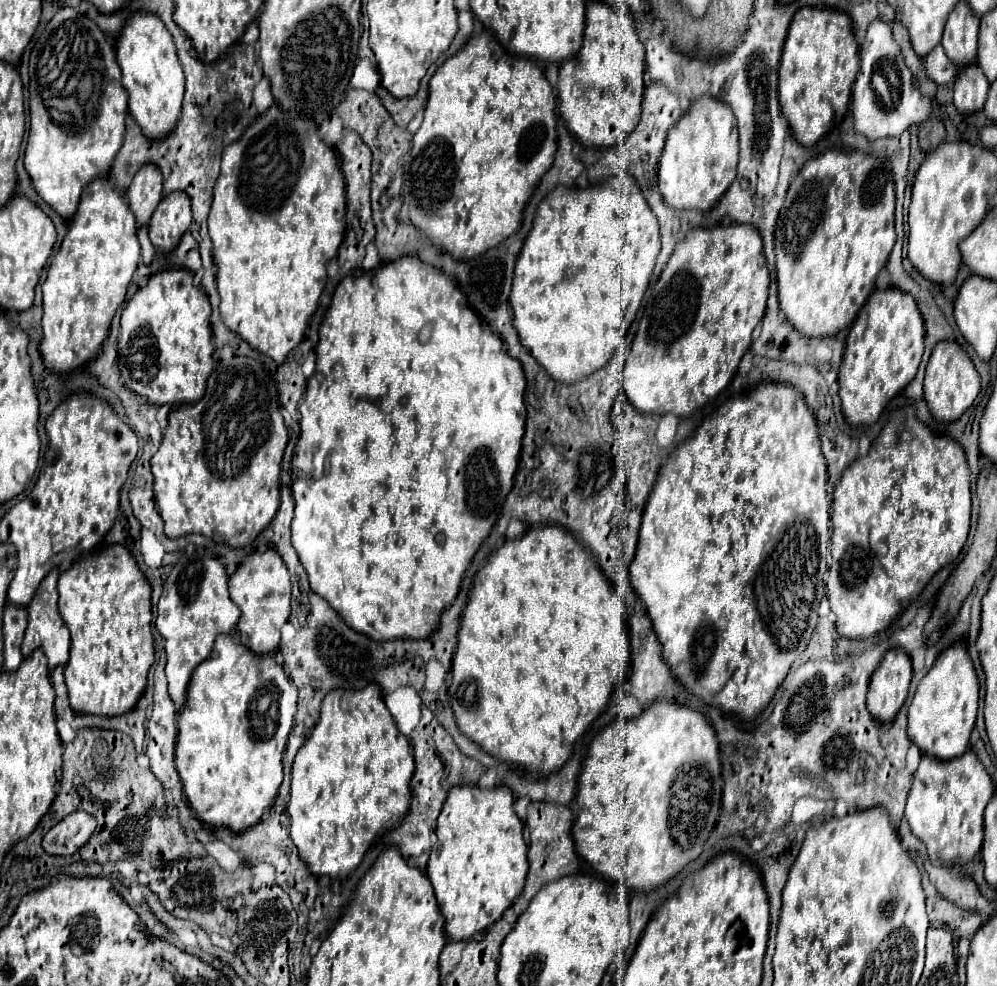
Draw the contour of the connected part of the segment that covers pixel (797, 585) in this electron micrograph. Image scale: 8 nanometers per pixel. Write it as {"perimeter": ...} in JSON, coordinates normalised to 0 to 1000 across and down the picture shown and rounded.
{"perimeter":[[[765,388],[749,401],[738,401],[705,427],[705,431],[671,461],[669,472],[661,476],[657,494],[645,518],[641,551],[633,571],[633,593],[649,616],[655,638],[665,656],[665,668],[673,676],[677,689],[689,697],[691,703],[705,709],[727,723],[757,729],[775,709],[779,697],[785,693],[795,670],[807,660],[819,632],[821,610],[827,605],[825,583],[829,579],[829,561],[834,551],[834,512],[829,510],[829,470],[823,459],[823,447],[817,423],[803,399],[789,388]]]}

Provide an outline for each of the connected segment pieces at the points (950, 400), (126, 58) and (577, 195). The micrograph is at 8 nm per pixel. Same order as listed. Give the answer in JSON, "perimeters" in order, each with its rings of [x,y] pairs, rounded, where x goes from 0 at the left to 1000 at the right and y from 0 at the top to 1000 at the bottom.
{"perimeters":[[[[944,346],[944,348],[940,348],[940,352],[934,358],[926,392],[928,392],[926,403],[930,407],[934,421],[940,427],[956,429],[976,411],[978,403],[984,397],[984,384],[982,384],[982,378],[978,376],[976,366],[970,362],[970,358],[958,346]]],[[[135,13],[127,21],[117,40],[117,62],[123,72],[123,88],[129,94],[129,115],[149,143],[163,141],[176,131],[182,119],[186,76],[178,60],[176,44],[157,15]]],[[[619,177],[619,180],[613,180],[613,182],[605,184],[605,186],[589,190],[589,192],[557,190],[541,206],[535,232],[533,232],[531,240],[527,242],[527,248],[525,248],[523,257],[519,259],[515,293],[513,293],[513,301],[511,303],[513,303],[513,311],[515,311],[515,328],[517,328],[517,334],[521,338],[521,344],[525,348],[525,352],[549,374],[549,378],[557,386],[563,386],[563,388],[583,386],[585,382],[591,382],[597,376],[601,376],[615,362],[615,358],[619,356],[625,340],[629,338],[633,326],[639,319],[643,303],[645,303],[645,299],[649,295],[649,289],[653,285],[661,253],[663,253],[663,248],[661,248],[661,226],[659,226],[659,220],[655,218],[655,214],[651,214],[651,208],[647,206],[647,200],[643,198],[643,192],[639,190],[639,184],[633,177]]]]}

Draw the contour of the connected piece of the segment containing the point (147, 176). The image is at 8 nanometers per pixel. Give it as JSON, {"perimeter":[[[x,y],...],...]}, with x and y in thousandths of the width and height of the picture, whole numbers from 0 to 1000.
{"perimeter":[[[141,169],[127,192],[129,210],[137,222],[137,230],[149,226],[161,200],[161,177],[157,177],[157,169]]]}

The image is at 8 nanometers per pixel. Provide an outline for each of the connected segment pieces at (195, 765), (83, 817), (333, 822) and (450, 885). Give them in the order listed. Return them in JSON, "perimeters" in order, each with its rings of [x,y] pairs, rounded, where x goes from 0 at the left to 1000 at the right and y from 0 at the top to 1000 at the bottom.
{"perimeters":[[[[218,644],[212,664],[194,683],[194,689],[192,689],[192,695],[190,695],[190,703],[188,703],[188,713],[186,713],[184,721],[180,723],[180,745],[178,745],[178,758],[176,758],[176,776],[178,776],[178,782],[180,782],[182,794],[184,794],[184,802],[188,806],[188,812],[190,812],[196,829],[204,837],[208,837],[212,841],[226,839],[230,843],[242,845],[242,843],[254,839],[258,833],[262,833],[264,825],[276,814],[276,808],[280,804],[280,796],[284,792],[282,766],[284,766],[284,762],[288,758],[288,745],[290,745],[290,741],[294,737],[296,717],[298,717],[298,699],[294,697],[294,693],[290,693],[284,674],[278,674],[274,666],[254,664],[248,656],[244,656],[242,652],[236,652],[232,644]]],[[[75,823],[57,835],[43,851],[43,859],[51,867],[73,867],[93,847],[97,833],[85,823]]],[[[376,693],[360,701],[332,701],[324,709],[318,737],[294,770],[292,812],[288,816],[292,829],[290,847],[310,885],[328,887],[332,891],[350,889],[364,873],[364,867],[374,853],[382,845],[402,837],[404,829],[410,825],[414,782],[416,776],[410,752],[398,739],[394,725],[382,707],[382,699]]],[[[472,796],[454,798],[438,831],[438,857],[432,863],[426,883],[434,898],[442,928],[446,930],[446,946],[452,954],[470,954],[474,948],[486,944],[503,932],[507,922],[517,916],[527,900],[531,883],[529,857],[525,853],[525,833],[517,827],[515,812],[517,810],[511,798],[496,798],[488,802]]]]}

